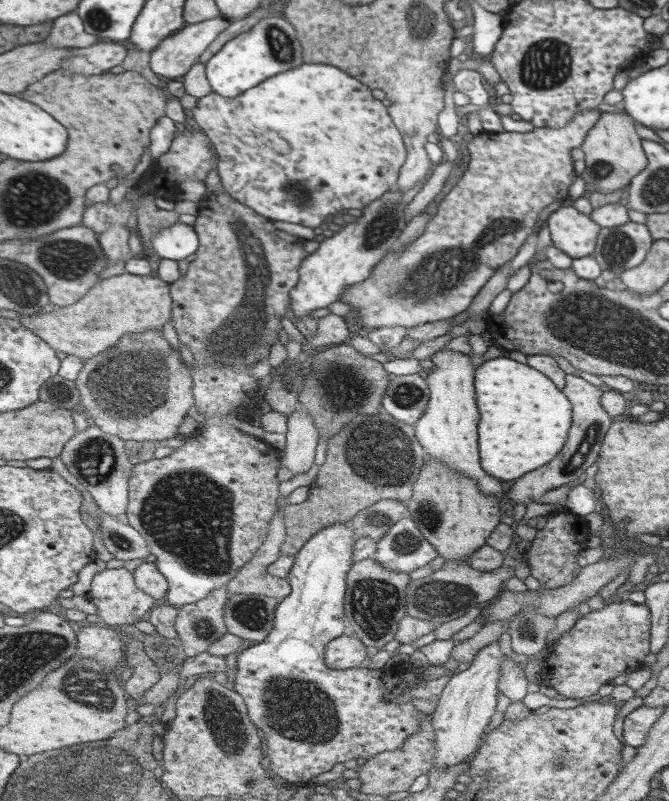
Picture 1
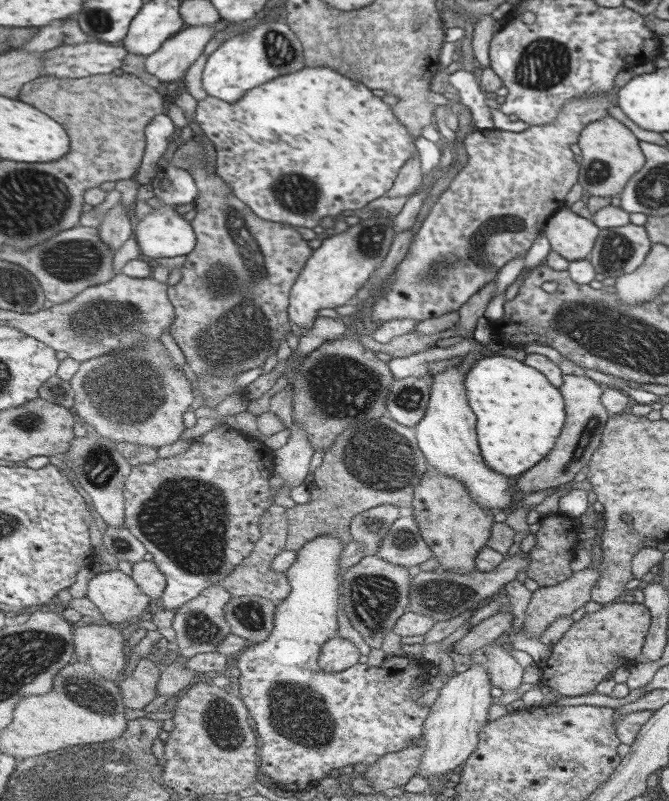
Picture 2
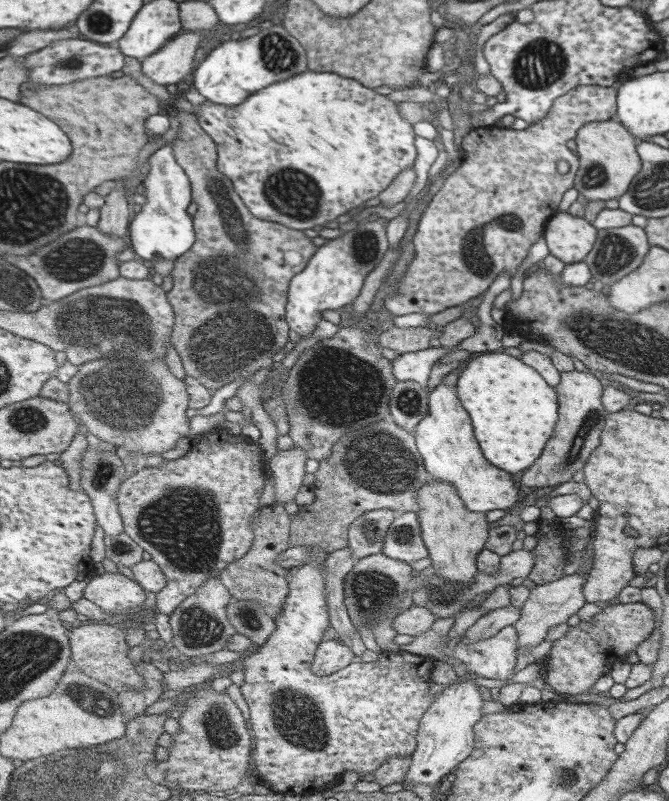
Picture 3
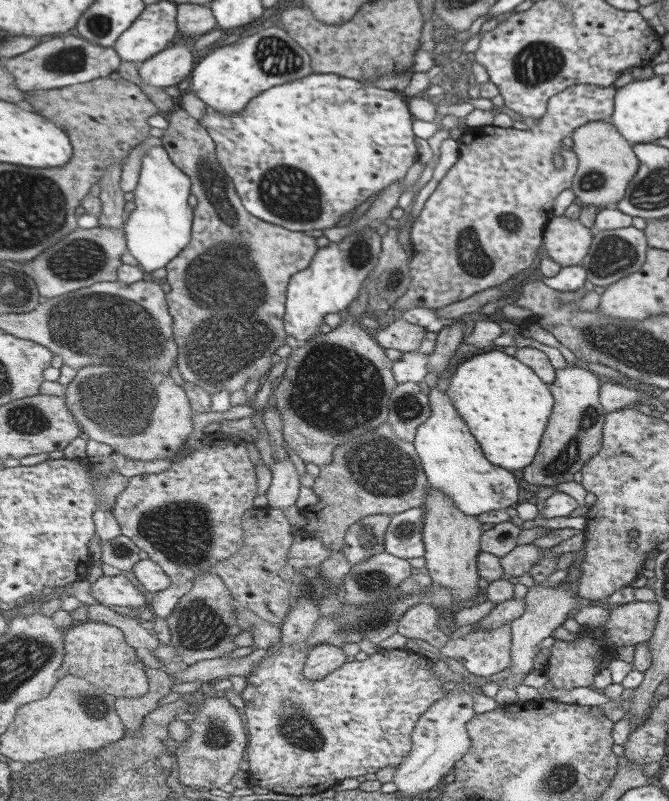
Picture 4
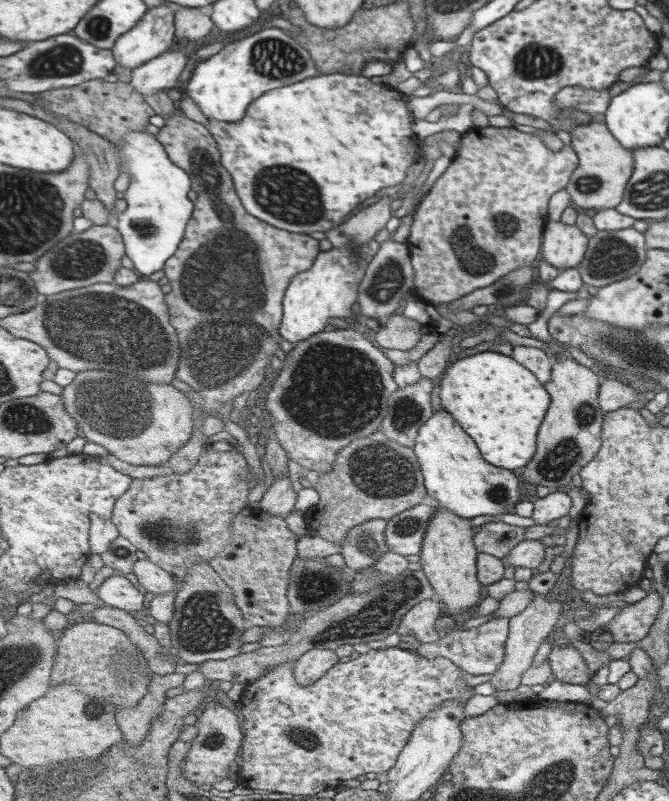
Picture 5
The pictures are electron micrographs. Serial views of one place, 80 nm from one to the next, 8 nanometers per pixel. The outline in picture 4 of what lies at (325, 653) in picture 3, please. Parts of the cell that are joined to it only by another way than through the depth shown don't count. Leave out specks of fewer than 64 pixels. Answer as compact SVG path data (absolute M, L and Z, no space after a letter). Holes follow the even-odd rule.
M320 644L309 651L304 671L307 678L321 680L351 659L341 647L334 644Z

